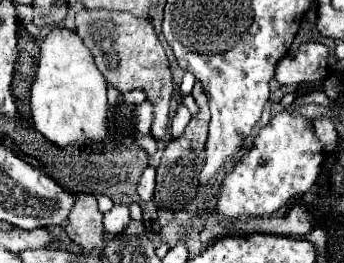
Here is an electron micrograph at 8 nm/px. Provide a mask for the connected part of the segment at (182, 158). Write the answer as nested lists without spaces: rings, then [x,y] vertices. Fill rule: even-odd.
[[[196,81],[194,91],[192,91],[200,113],[192,117],[192,121],[188,123],[186,131],[178,137],[172,139],[160,159],[160,165],[156,169],[156,189],[154,189],[154,203],[158,205],[158,209],[168,211],[168,213],[182,213],[188,211],[196,199],[198,193],[198,175],[202,169],[202,161],[204,161],[204,143],[206,143],[206,135],[208,135],[208,123],[210,123],[210,109],[208,109],[208,99],[206,93],[200,85],[200,81]]]

